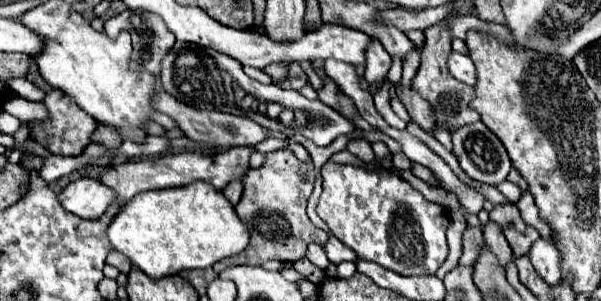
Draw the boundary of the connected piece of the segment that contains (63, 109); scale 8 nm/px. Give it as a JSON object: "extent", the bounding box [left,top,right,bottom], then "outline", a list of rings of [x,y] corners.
{"extent":[31,89,97,155],"outline":[[[57,89],[47,91],[43,103],[49,111],[49,117],[45,121],[33,121],[33,125],[31,125],[33,139],[37,143],[41,143],[49,153],[81,155],[83,149],[91,143],[93,133],[97,131],[97,121],[91,115],[85,115],[85,111],[81,111],[69,97],[61,95],[61,91],[57,91]]]}

